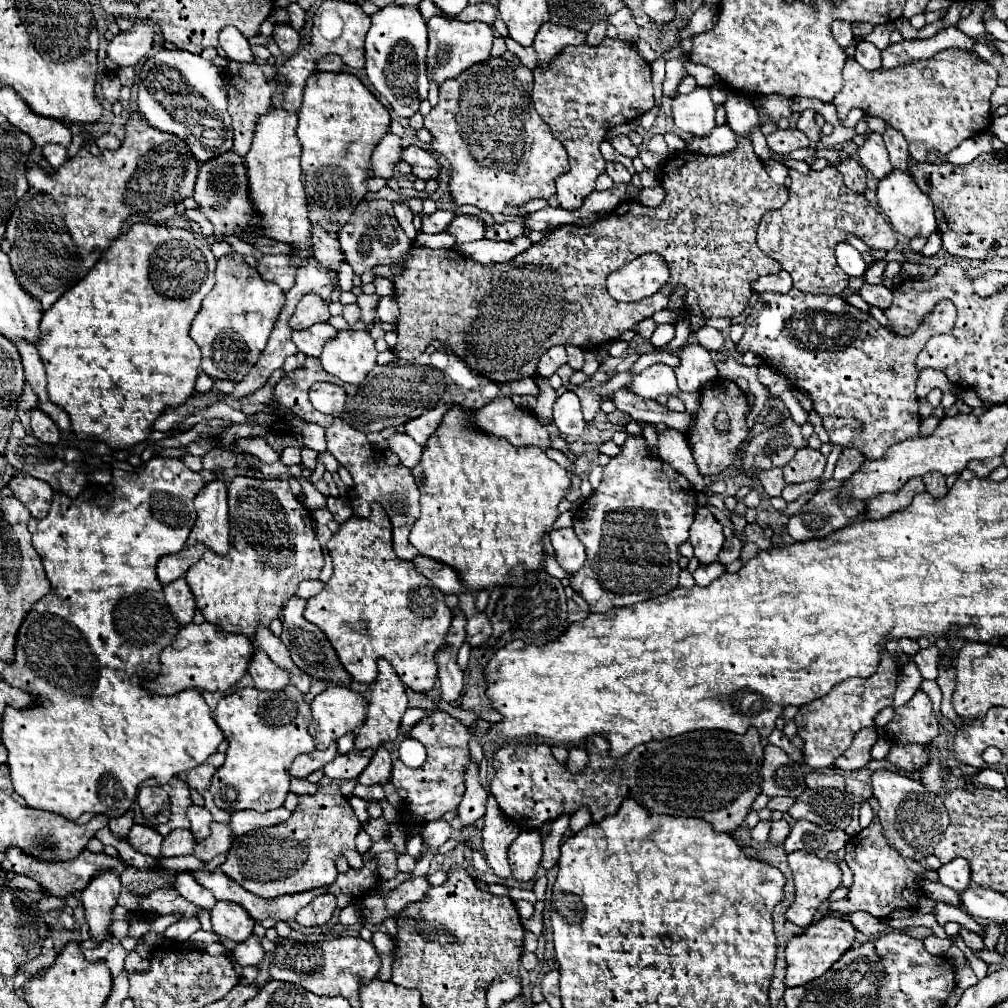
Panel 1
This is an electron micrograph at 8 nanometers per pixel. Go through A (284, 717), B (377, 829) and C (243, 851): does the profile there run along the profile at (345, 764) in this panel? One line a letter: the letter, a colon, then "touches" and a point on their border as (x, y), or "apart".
A: apart
B: apart
C: touches (333, 780)

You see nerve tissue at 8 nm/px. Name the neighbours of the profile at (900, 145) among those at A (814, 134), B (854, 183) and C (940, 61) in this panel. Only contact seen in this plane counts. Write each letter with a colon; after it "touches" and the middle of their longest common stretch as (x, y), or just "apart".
A: apart
B: apart
C: touches (904, 138)

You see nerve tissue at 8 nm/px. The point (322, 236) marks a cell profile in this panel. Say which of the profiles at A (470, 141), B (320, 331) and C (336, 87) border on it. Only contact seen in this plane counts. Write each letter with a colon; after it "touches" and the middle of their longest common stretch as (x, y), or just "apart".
A: apart
B: apart
C: touches (324, 229)

